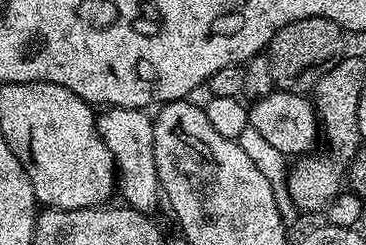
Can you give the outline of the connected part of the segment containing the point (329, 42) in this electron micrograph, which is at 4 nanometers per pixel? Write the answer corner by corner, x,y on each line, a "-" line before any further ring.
326,18
295,20
279,28
267,47
274,87
287,93
308,95
313,85
327,76
327,72
331,72
331,68
335,68
341,58
346,57
344,37
346,35
341,26

